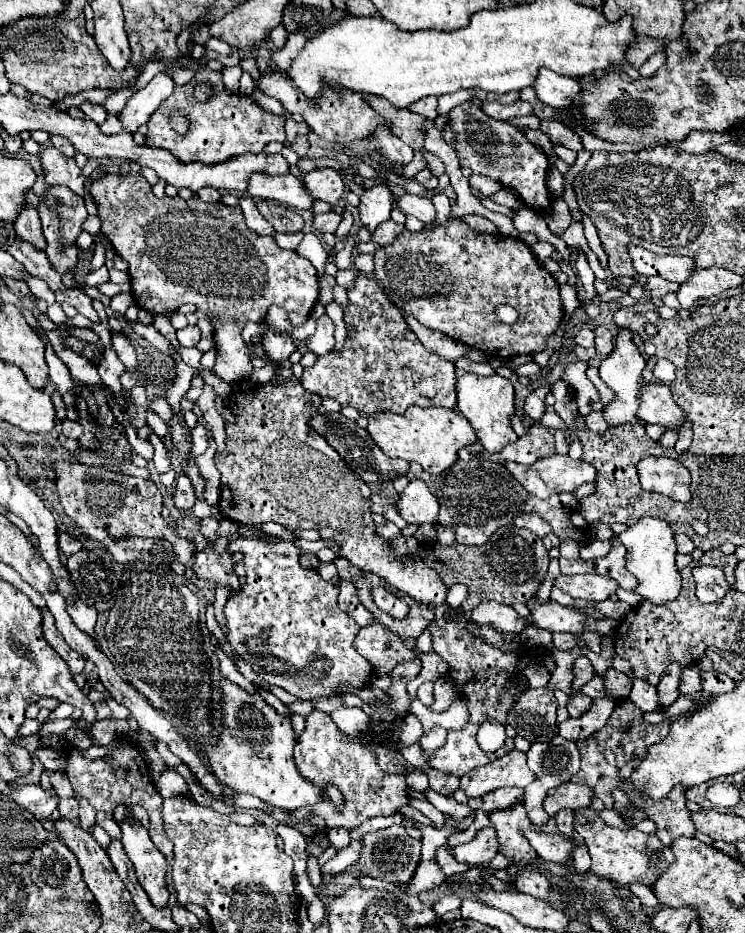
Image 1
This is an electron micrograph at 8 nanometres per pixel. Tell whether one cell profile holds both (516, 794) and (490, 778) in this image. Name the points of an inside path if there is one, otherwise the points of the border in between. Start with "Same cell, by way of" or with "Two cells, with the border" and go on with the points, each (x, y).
Two cells, with the border (469, 797), (480, 798), (485, 794), (489, 794), (489, 792), (494, 792), (495, 790), (504, 787), (519, 787), (524, 789)

